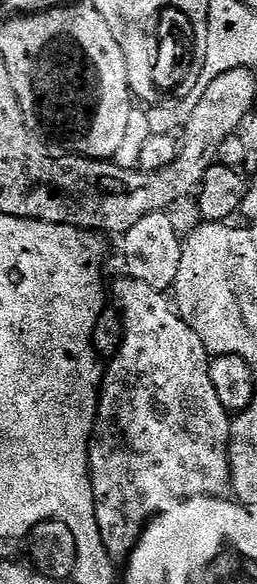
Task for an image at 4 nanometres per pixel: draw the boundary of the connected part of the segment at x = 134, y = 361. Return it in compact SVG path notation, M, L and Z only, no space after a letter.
M122 276L115 283L110 283L109 294L119 305L118 313L123 313L122 321L125 323L125 331L117 353L110 359L103 376L103 388L99 396L99 416L93 441L91 443L91 483L95 492L95 511L97 522L101 528L101 538L105 540L105 546L112 558L116 560L126 559L135 551L139 537L143 535L148 522L160 512L168 509L172 504L178 504L188 498L227 498L232 493L231 489L231 418L229 411L223 407L221 400L217 400L217 388L213 388L213 376L211 375L212 355L207 353L205 344L189 324L179 317L172 299L162 290L149 288L149 284L141 284L136 278Z

